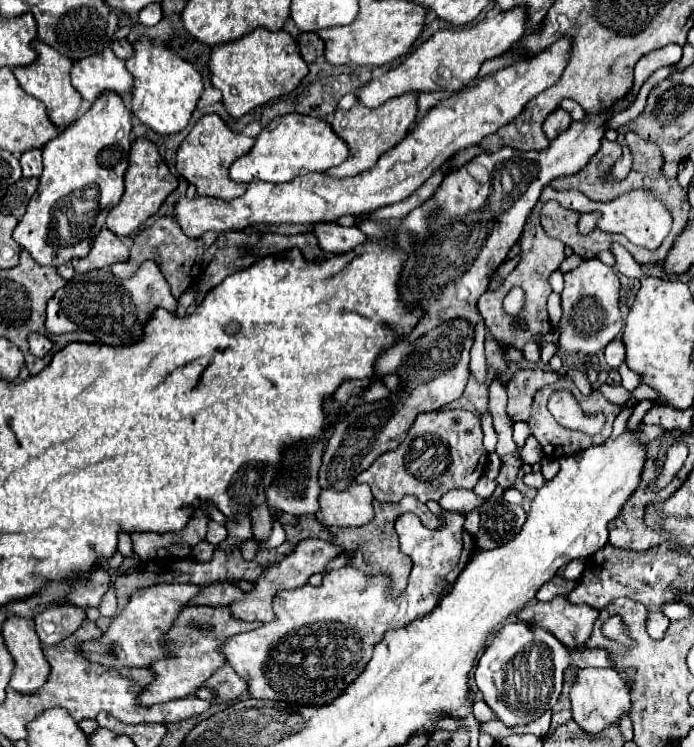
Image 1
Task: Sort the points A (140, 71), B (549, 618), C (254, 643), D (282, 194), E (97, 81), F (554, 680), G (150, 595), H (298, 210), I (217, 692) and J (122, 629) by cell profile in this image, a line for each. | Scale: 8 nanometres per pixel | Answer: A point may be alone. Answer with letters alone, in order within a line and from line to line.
A
B
C
D H
E
F
G J
I

